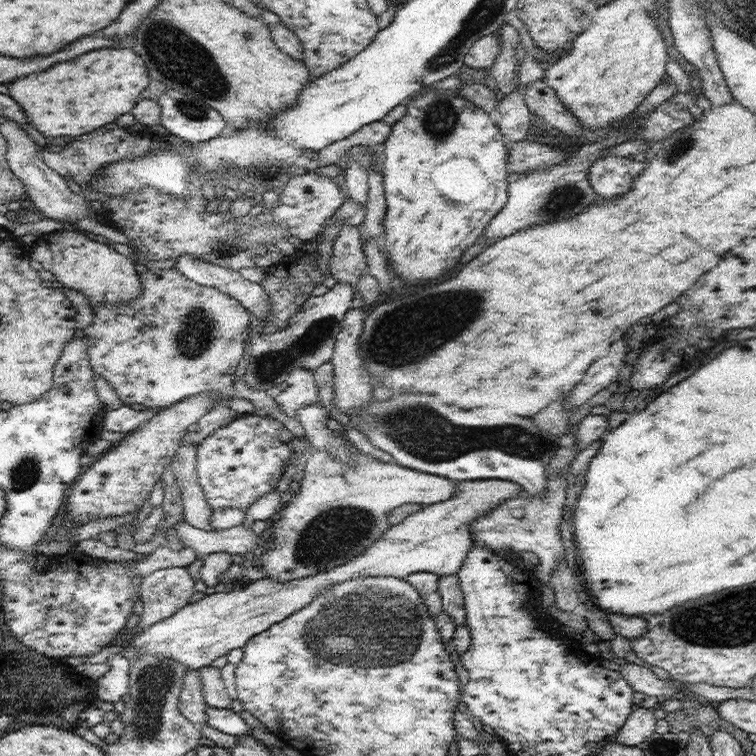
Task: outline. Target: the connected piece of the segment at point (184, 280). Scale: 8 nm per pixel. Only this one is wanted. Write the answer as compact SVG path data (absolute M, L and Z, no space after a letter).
M176 267L147 269L139 274L139 279L143 288L141 296L122 304L99 304L93 311L94 321L82 330L92 371L110 383L126 406L134 403L147 409L164 409L208 391L222 395L222 403L228 405L234 398L234 373L251 330L249 310L220 289L190 280Z

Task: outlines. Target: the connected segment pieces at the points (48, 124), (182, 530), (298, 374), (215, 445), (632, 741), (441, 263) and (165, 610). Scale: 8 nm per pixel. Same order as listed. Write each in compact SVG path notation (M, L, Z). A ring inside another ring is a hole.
M102 48L88 52L76 60L52 66L44 74L30 74L10 84L10 96L24 108L30 124L44 136L82 136L104 124L114 122L118 116L130 112L139 101L140 92L149 85L147 66L136 52L128 48Z
M184 520L177 523L175 531L183 546L191 548L201 557L213 552L227 552L238 558L260 545L264 547L268 544L261 541L260 535L256 535L250 526L245 524L219 531L207 531Z
M296 368L285 382L288 388L275 400L287 417L297 419L300 407L319 401L320 393L311 370Z
M253 414L237 416L234 422L214 430L207 438L196 444L197 477L208 506L212 510L236 506L247 512L248 508L258 499L272 491L276 491L285 468L290 464L293 454L293 450L290 448L292 439L292 433L285 428L282 422L267 416L262 417Z
M634 707L626 722L617 732L616 741L628 746L636 746L655 733L657 718L655 708Z
M431 87L424 94L414 95L406 101L406 114L391 127L391 133L380 147L380 165L383 173L383 187L385 190L385 201L388 204L388 212L385 214L384 221L384 242L388 251L388 268L393 278L403 278L408 280L409 284L418 282L418 280L430 280L438 278L442 272L454 268L458 260L462 258L464 250L470 248L476 240L480 241L486 228L491 220L505 207L509 194L507 188L512 178L509 170L510 164L506 152L505 140L503 134L496 124L494 115L482 110L479 106L471 103L467 98L459 95L452 89L434 89Z
M185 567L163 568L143 578L139 590L140 604L142 604L143 611L140 615L140 623L136 626L135 631L142 632L142 630L146 630L147 626L152 626L154 623L176 614L190 602L190 598L194 596L198 587L190 572L188 572L188 568Z

